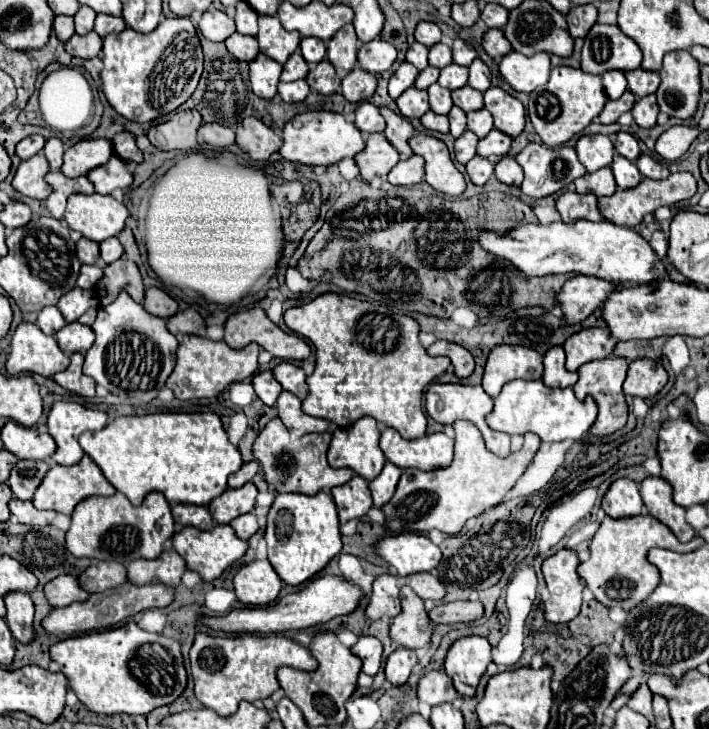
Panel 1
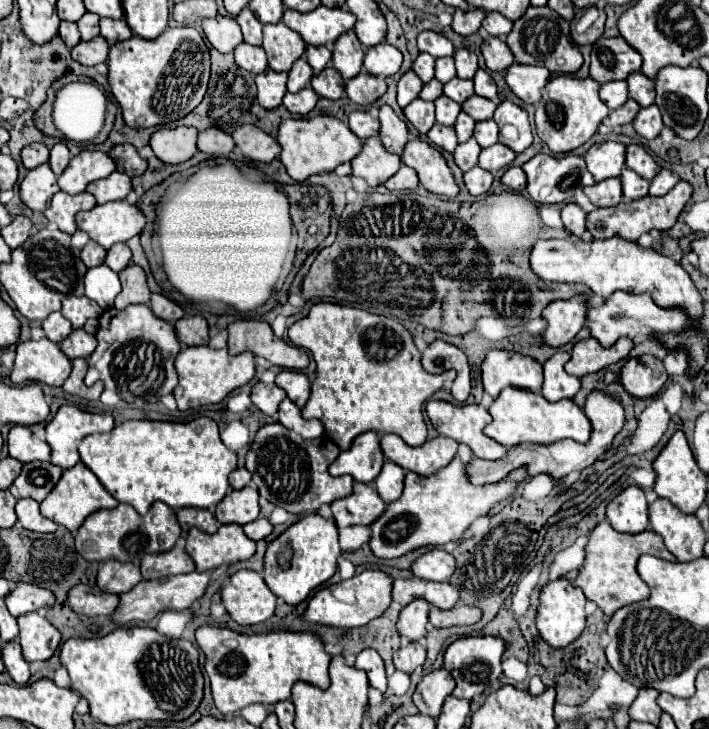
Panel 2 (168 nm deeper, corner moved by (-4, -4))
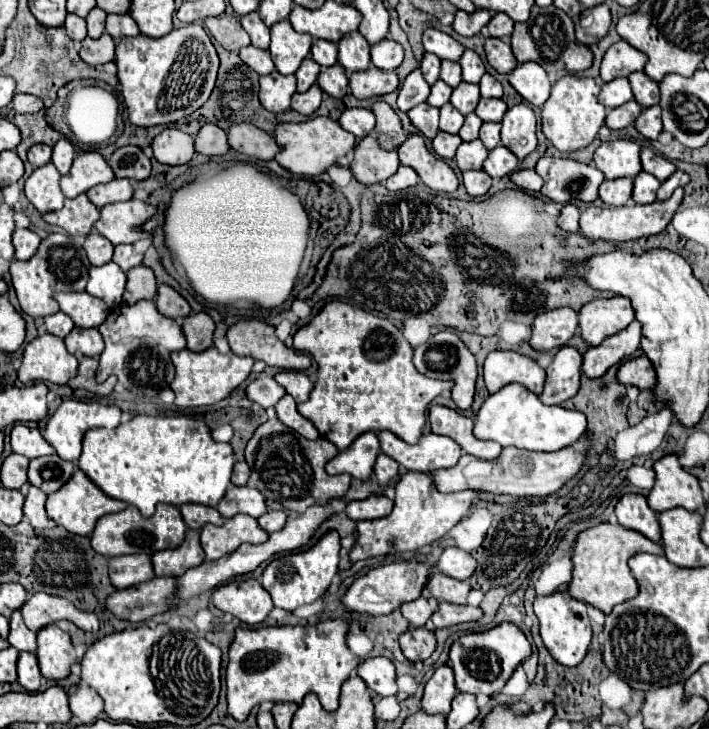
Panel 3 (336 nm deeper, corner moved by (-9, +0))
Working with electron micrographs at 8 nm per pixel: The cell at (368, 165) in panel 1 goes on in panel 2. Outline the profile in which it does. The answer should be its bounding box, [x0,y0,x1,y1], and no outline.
[352,138,400,186]

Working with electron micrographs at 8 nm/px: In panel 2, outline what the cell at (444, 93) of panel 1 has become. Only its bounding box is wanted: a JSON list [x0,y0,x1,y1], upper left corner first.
[436,96,460,126]

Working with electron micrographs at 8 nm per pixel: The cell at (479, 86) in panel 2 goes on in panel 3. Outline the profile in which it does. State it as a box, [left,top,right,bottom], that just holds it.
[479,74,503,98]

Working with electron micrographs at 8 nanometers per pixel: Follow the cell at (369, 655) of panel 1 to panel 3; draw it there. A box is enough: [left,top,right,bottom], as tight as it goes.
[357,656,397,696]

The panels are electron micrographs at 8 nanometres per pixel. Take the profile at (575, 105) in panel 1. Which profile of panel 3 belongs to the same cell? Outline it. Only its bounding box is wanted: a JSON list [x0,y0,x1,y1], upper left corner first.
[541,76,607,152]

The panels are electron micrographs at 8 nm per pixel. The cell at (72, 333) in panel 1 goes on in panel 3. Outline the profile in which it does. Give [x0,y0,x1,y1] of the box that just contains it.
[65,328,103,358]

